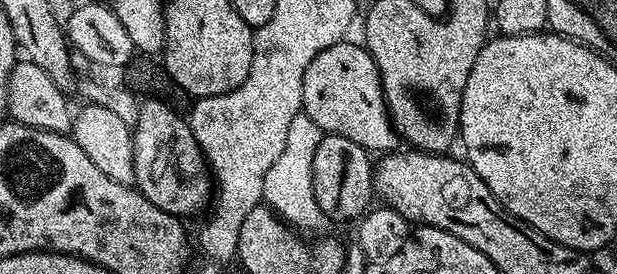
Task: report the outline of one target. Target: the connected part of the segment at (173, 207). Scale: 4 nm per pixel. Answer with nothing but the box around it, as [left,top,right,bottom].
[133,98,212,218]

